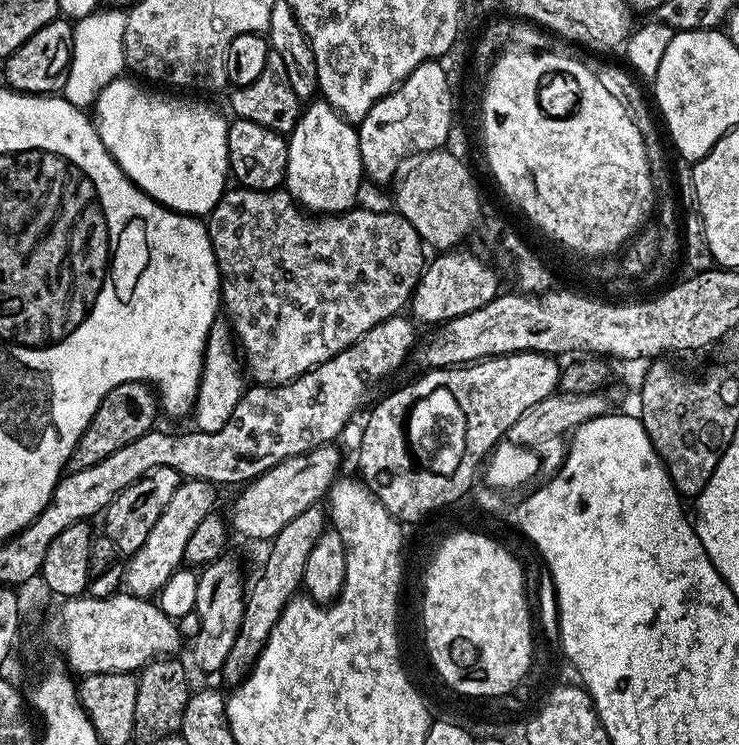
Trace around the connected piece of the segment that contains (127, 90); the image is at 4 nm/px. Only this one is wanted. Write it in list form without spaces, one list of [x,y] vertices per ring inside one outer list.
[[[117,78],[109,82],[105,88],[96,96],[94,105],[94,123],[98,134],[102,138],[102,146],[106,146],[108,153],[114,158],[114,162],[118,162],[118,166],[126,173],[136,185],[141,188],[144,193],[150,198],[154,198],[162,205],[163,208],[170,208],[173,212],[184,212],[187,216],[195,216],[197,218],[207,217],[208,213],[214,210],[216,203],[220,201],[221,196],[226,191],[226,185],[230,180],[228,171],[228,126],[229,121],[224,120],[224,116],[220,112],[215,112],[208,104],[203,104],[203,99],[192,98],[196,100],[183,100],[183,95],[168,94],[172,96],[163,96],[160,90],[153,90],[151,87],[145,86],[143,83],[137,82],[135,79],[124,80],[125,78]]]

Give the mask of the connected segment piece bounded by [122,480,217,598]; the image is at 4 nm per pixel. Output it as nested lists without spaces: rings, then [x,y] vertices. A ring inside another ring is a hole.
[[[184,480],[176,487],[170,502],[166,502],[166,510],[158,514],[154,530],[146,534],[146,542],[142,542],[137,552],[127,557],[122,585],[127,595],[155,597],[167,580],[185,563],[186,542],[190,542],[190,534],[194,534],[194,526],[198,526],[198,522],[202,522],[202,518],[213,511],[212,502],[216,492],[217,489],[204,480]]]

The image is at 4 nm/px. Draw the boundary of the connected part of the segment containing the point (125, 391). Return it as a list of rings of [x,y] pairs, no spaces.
[[[135,380],[114,386],[114,390],[102,398],[98,410],[80,435],[80,441],[72,451],[71,467],[77,469],[94,466],[102,462],[102,458],[110,458],[114,450],[122,450],[126,442],[134,442],[134,438],[142,438],[142,434],[153,431],[156,412],[158,416],[158,396],[147,383]]]

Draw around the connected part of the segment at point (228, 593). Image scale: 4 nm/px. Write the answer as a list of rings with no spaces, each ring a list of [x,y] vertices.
[[[228,559],[213,560],[198,576],[195,612],[200,619],[200,629],[196,636],[190,640],[190,646],[192,646],[193,662],[204,672],[219,673],[223,669],[226,658],[230,654],[230,646],[234,646],[234,638],[238,638],[238,630],[242,626],[242,618],[244,617],[244,602],[246,599],[244,576],[240,573],[239,566],[234,561]]]

